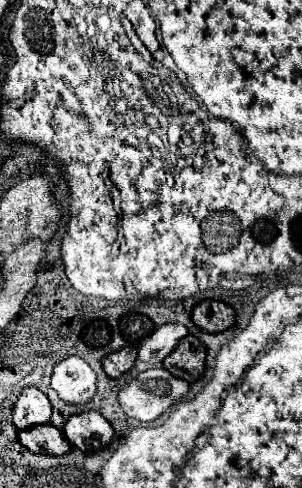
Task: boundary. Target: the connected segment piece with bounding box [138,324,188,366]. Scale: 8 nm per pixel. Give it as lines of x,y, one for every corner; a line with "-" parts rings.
164,324
160,328
156,328
156,332
152,332
152,336
148,336
148,340
144,340
144,344
140,344
138,348
138,360
150,364
150,366
160,366
162,360
168,356
168,352
172,352
178,344
180,338
184,338
188,334
186,326
182,324

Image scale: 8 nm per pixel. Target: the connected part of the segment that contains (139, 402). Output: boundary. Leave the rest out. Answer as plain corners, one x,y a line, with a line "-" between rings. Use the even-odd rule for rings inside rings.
150,368
120,386
118,404
130,418
152,422
188,390
188,382
174,378
164,368

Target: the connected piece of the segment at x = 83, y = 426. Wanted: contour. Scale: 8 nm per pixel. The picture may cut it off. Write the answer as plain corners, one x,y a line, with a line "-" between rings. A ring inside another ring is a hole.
88,410
68,418
64,426
64,436
70,440
72,446
90,454
108,446
108,440
112,440
114,430
102,414

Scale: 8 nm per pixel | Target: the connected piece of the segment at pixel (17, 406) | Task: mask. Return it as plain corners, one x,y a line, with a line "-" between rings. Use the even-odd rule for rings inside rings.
26,386
12,406
14,426
18,430
26,430
36,424
48,424
50,414
52,406
48,402
48,396
34,386

